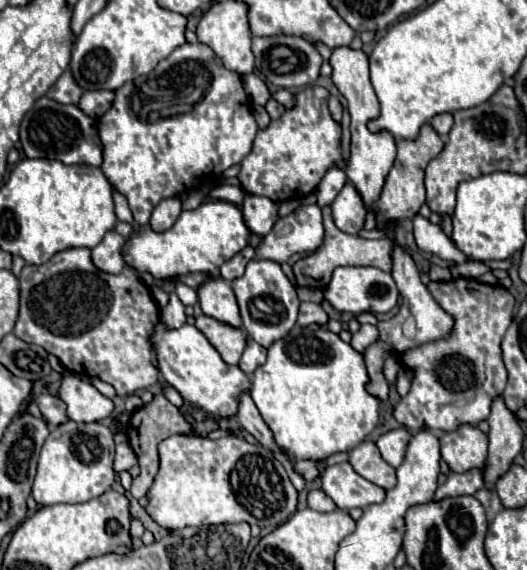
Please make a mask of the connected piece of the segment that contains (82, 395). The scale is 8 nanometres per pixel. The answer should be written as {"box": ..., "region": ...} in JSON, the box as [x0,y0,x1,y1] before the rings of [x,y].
{"box":[60,373,114,423],"region":[[[66,373],[62,375],[60,399],[68,405],[68,417],[78,423],[94,423],[112,415],[114,403],[104,397],[94,385],[80,377]]]}

